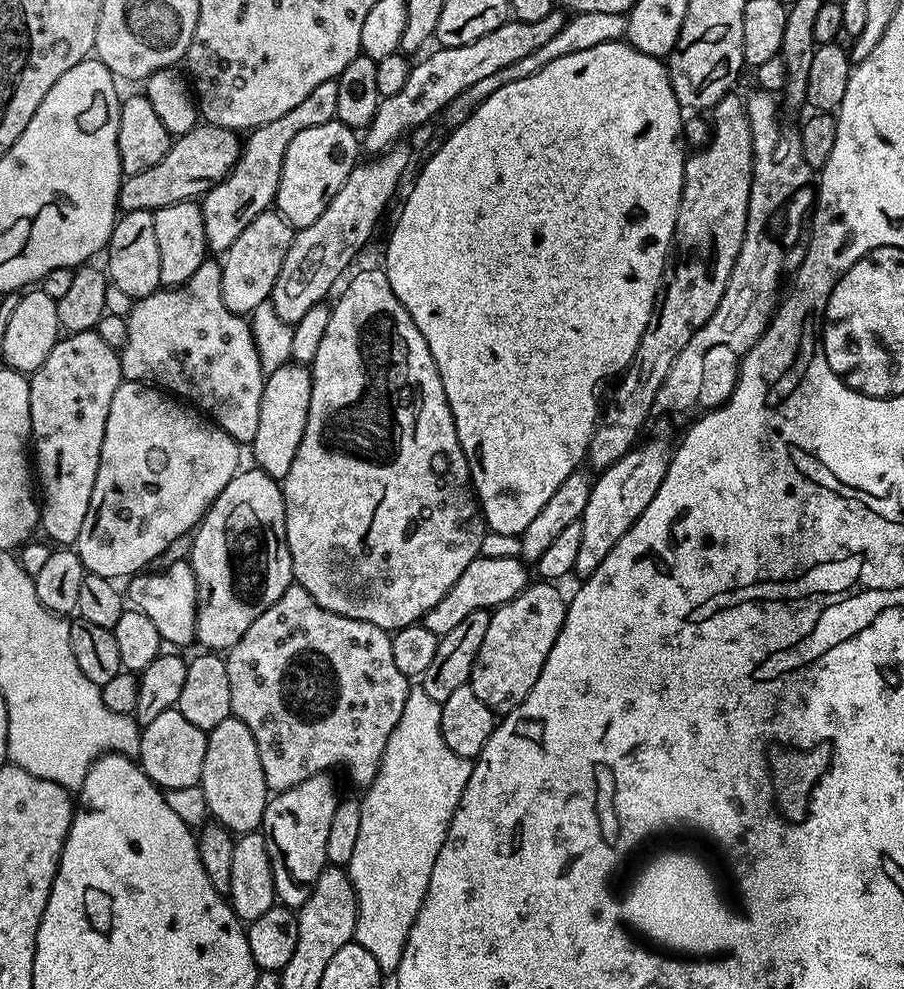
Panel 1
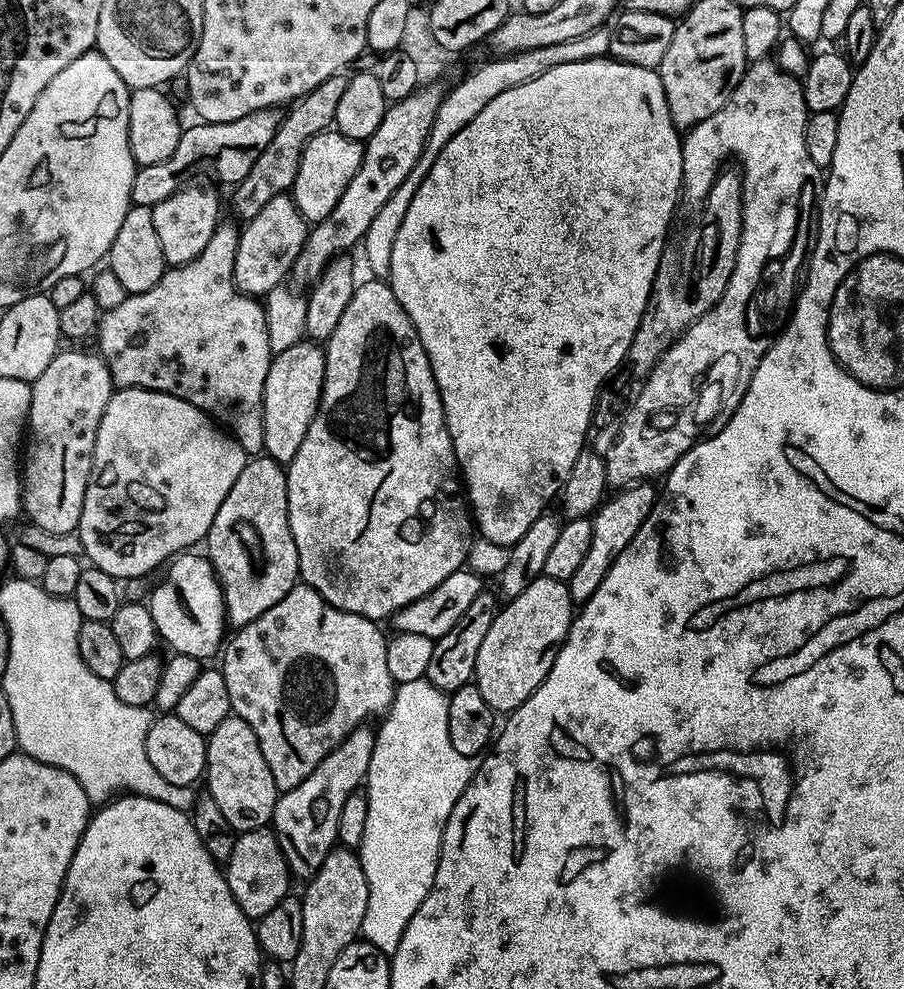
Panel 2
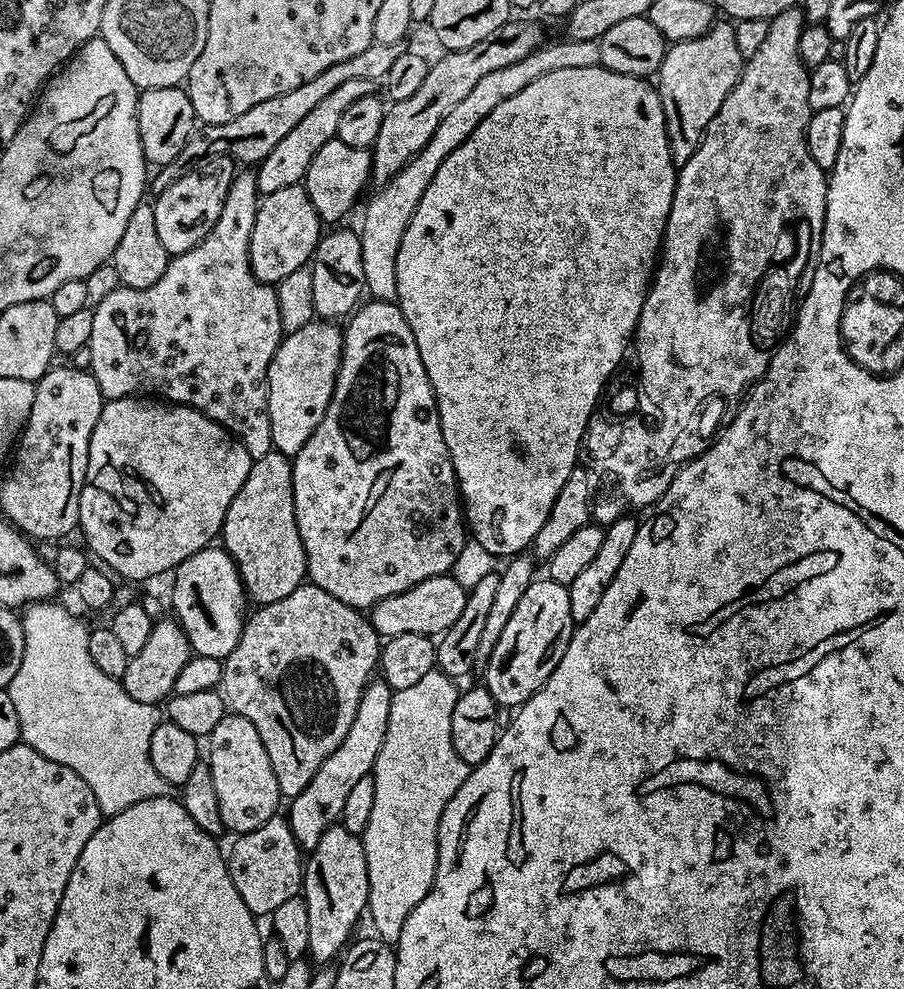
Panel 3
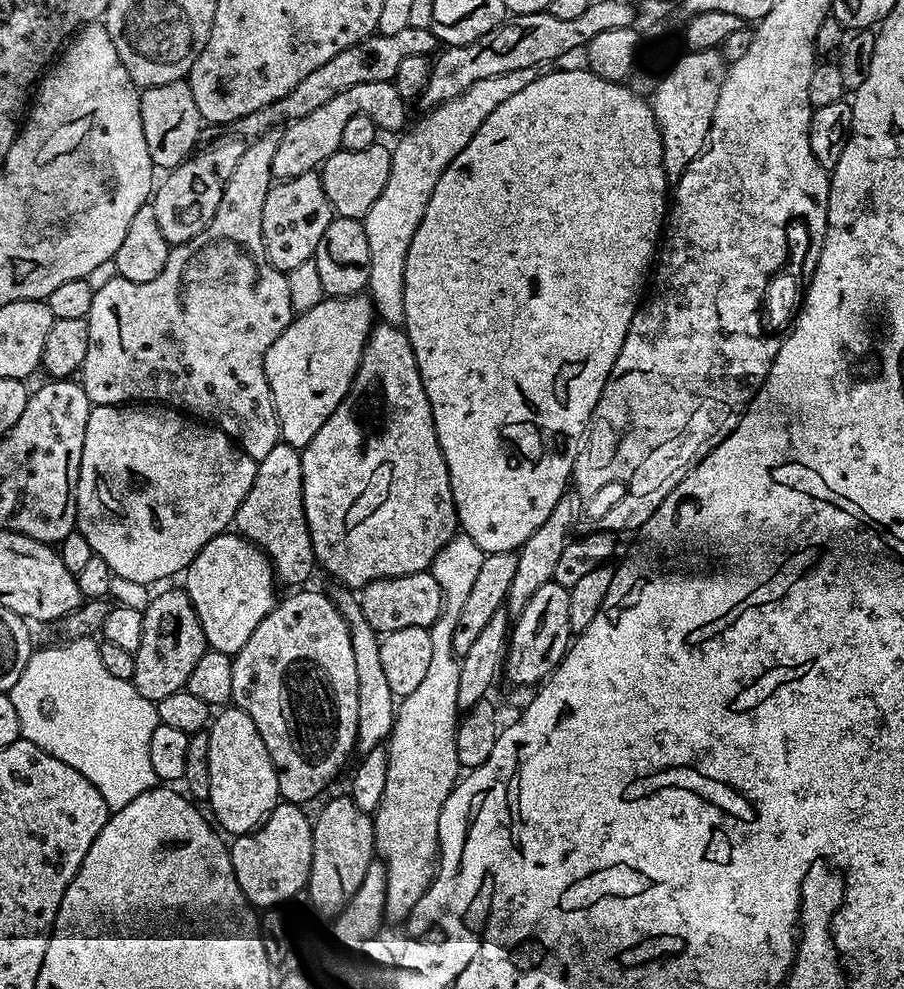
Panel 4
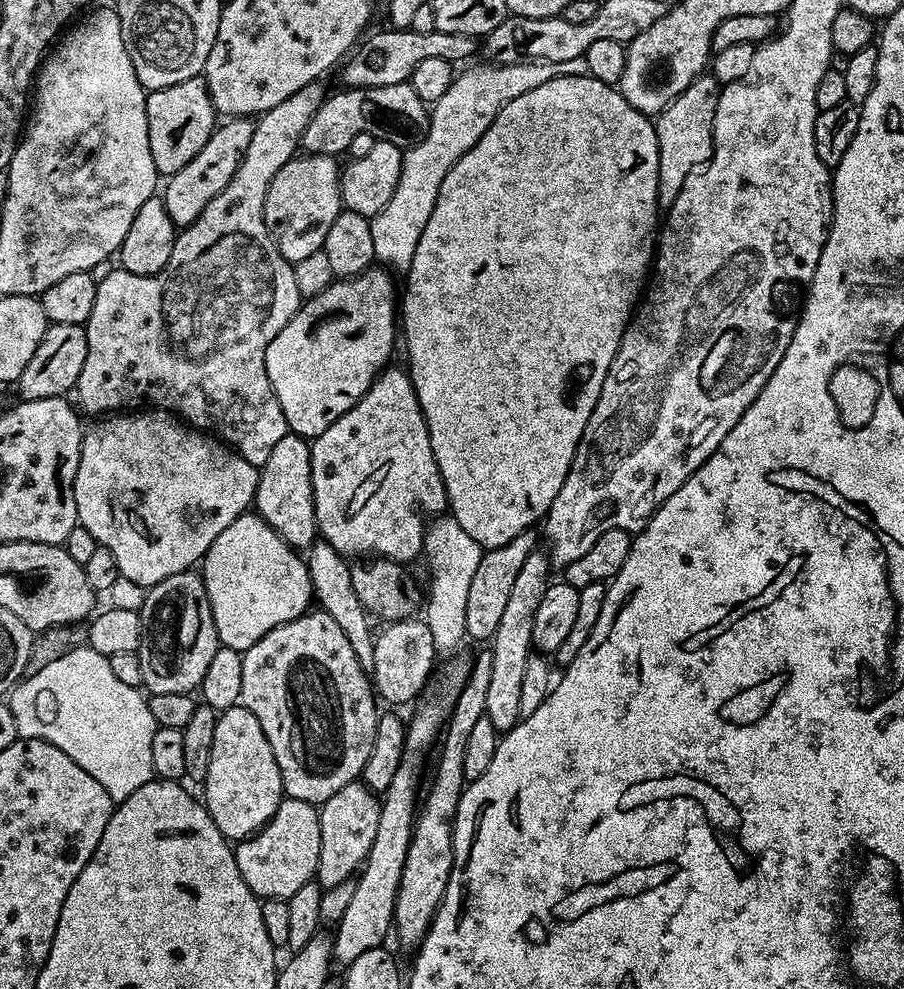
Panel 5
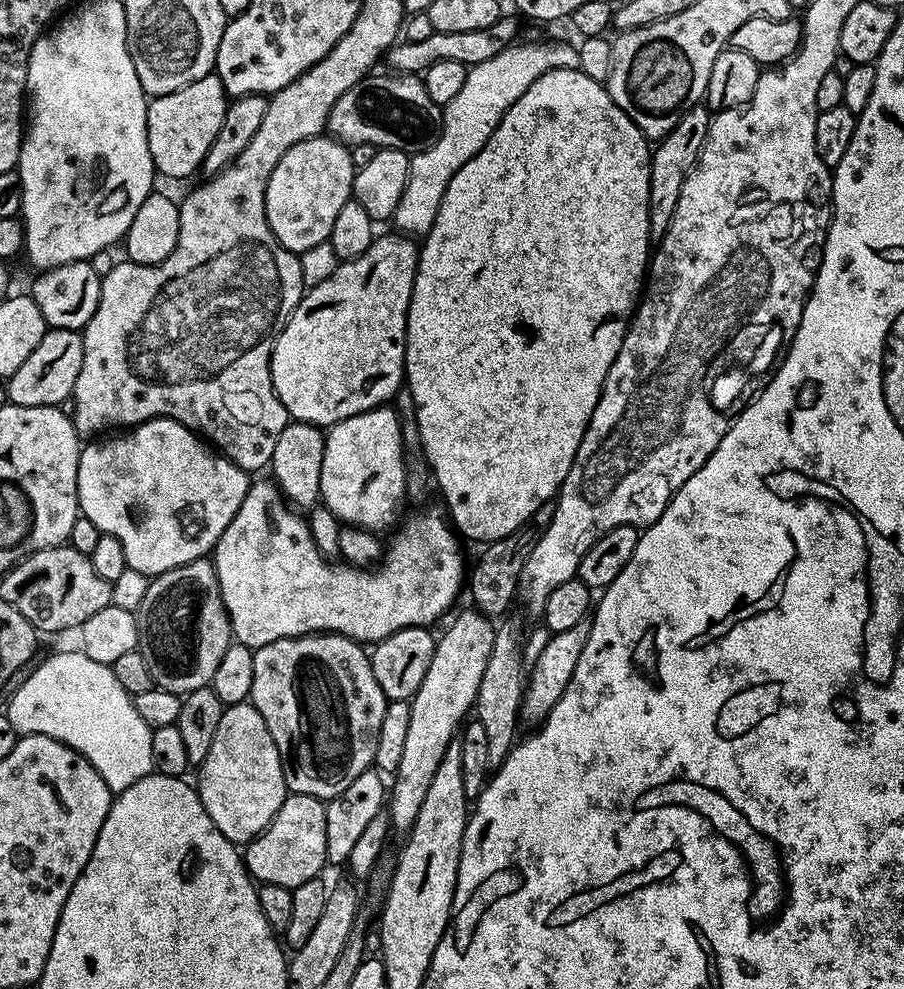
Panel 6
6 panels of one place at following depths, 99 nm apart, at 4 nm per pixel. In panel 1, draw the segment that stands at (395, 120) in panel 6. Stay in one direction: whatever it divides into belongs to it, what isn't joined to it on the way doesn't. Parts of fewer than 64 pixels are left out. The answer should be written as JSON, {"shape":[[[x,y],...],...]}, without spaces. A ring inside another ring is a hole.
{"shape":[[[336,80],[322,82],[315,90],[310,90],[294,110],[282,114],[282,118],[274,118],[274,122],[266,122],[261,128],[251,129],[243,141],[238,162],[232,173],[209,188],[202,197],[200,209],[206,226],[206,238],[209,249],[213,253],[223,254],[232,245],[234,238],[258,218],[258,214],[269,211],[273,207],[278,190],[278,182],[282,178],[282,160],[286,158],[286,150],[290,146],[290,138],[294,134],[302,134],[302,130],[310,130],[310,126],[322,126],[326,122],[337,119],[338,86]]]}

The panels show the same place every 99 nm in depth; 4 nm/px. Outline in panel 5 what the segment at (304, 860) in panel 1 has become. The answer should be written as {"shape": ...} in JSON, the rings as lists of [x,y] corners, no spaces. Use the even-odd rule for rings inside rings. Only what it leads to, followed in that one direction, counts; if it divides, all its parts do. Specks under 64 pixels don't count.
{"shape":[[[318,538],[312,547],[307,549],[306,563],[315,603],[326,614],[330,614],[330,618],[334,618],[334,622],[338,622],[338,626],[341,628],[342,634],[346,634],[358,662],[365,670],[371,670],[374,666],[376,636],[374,635],[374,628],[372,632],[373,621],[364,611],[362,602],[358,602],[358,594],[354,594],[354,582],[350,582],[352,564],[339,552],[336,552],[334,546],[330,546],[330,542],[326,542],[322,538]]]}

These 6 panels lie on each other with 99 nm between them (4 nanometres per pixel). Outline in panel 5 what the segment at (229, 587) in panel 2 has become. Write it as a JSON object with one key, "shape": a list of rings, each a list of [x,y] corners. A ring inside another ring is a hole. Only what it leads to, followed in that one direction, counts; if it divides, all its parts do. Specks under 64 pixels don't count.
{"shape":[[[284,436],[270,450],[270,458],[259,465],[255,511],[291,548],[307,550],[318,539],[314,486],[312,485],[312,445],[303,436]]]}

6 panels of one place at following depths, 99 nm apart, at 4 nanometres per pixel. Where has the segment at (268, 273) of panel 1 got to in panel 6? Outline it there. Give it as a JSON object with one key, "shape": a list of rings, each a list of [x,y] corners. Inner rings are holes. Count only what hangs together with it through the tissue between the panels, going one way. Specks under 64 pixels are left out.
{"shape":[[[331,135],[306,138],[290,146],[286,154],[282,154],[278,166],[274,166],[274,174],[270,174],[264,199],[266,222],[277,242],[297,254],[310,250],[310,246],[325,243],[334,226],[334,218],[338,218],[338,210],[342,210],[342,206],[346,206],[346,202],[352,199],[352,179],[355,176],[356,167],[351,162],[349,149]]]}

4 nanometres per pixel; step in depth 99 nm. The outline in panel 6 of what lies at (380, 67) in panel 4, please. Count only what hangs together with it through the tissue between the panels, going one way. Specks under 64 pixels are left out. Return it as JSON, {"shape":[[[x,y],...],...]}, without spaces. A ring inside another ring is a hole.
{"shape":[[[501,15],[494,26],[486,26],[486,30],[454,30],[453,32],[433,31],[430,38],[422,38],[422,42],[410,42],[404,40],[397,42],[386,53],[386,64],[396,74],[423,74],[427,72],[434,62],[449,60],[450,62],[462,62],[466,65],[474,65],[478,62],[486,62],[494,58],[494,54],[502,54],[511,44],[517,43],[516,24],[508,17]]]}

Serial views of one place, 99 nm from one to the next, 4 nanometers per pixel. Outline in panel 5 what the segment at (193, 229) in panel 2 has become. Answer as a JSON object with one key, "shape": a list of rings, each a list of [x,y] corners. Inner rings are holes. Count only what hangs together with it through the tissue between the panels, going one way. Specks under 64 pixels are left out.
{"shape":[[[234,116],[217,123],[216,129],[208,136],[206,146],[202,146],[202,150],[198,150],[198,154],[194,154],[194,158],[190,158],[190,162],[182,166],[182,170],[167,177],[165,184],[168,185],[165,186],[164,192],[162,188],[162,199],[166,206],[166,214],[170,214],[177,229],[193,224],[202,214],[202,210],[210,206],[211,200],[218,198],[218,194],[226,190],[246,150],[250,150],[250,138],[254,138],[255,129],[256,120],[247,116]]]}

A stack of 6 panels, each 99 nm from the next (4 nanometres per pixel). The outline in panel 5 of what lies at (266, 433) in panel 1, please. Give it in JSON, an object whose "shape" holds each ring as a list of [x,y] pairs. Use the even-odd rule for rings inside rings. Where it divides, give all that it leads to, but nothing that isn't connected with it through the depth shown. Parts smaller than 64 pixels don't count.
{"shape":[[[384,266],[370,267],[357,276],[333,279],[329,288],[322,290],[322,294],[307,297],[301,303],[300,309],[294,314],[294,318],[290,318],[290,322],[286,322],[286,326],[282,326],[282,330],[278,330],[274,342],[270,342],[264,359],[266,362],[266,374],[270,378],[270,386],[278,398],[278,402],[282,406],[291,435],[305,438],[320,436],[322,430],[329,428],[334,421],[342,418],[342,414],[346,414],[346,410],[350,410],[360,401],[362,394],[366,394],[366,390],[370,390],[370,386],[380,375],[382,369],[391,361],[388,359],[392,356],[392,347],[398,344],[398,284],[396,288],[396,284],[392,279],[394,279],[393,273]]]}

